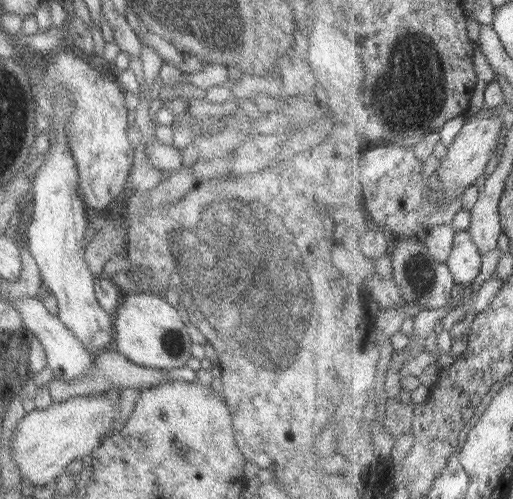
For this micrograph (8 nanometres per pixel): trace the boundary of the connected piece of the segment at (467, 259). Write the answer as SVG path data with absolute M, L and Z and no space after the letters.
M469 230L457 231L454 248L445 263L449 265L457 284L468 285L476 280L482 268L482 256Z

